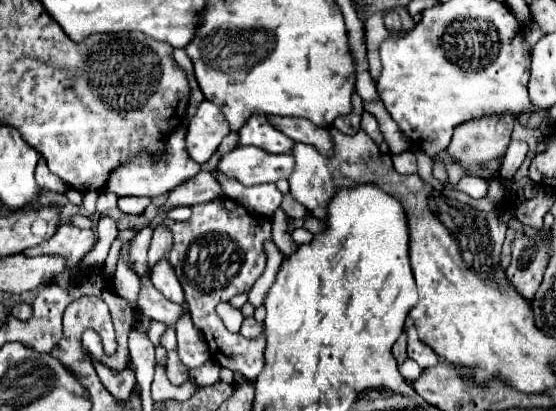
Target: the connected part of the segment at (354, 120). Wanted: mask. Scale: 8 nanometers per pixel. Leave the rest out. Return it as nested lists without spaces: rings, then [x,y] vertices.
[[[358,93],[352,95],[352,113],[350,115],[344,115],[344,117],[338,117],[332,125],[340,131],[340,133],[346,133],[346,135],[354,135],[358,129],[360,129],[360,117],[364,113],[364,107],[362,107],[362,99]]]

